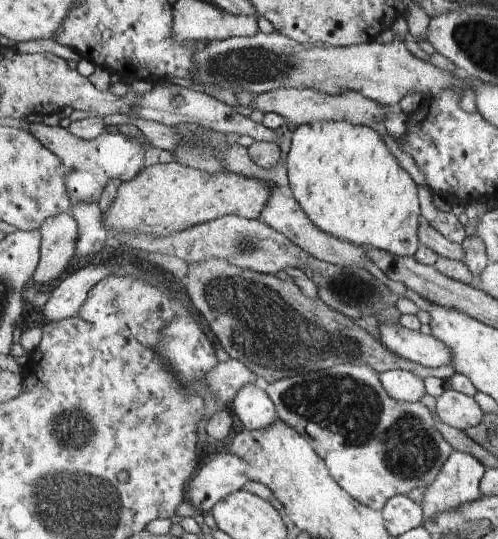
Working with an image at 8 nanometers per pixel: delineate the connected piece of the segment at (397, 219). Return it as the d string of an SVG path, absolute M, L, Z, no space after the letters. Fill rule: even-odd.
M335 120L300 125L293 132L286 167L295 199L322 231L359 246L370 245L398 256L412 257L419 248L416 244L417 186L412 184L410 175L396 162L374 128Z

